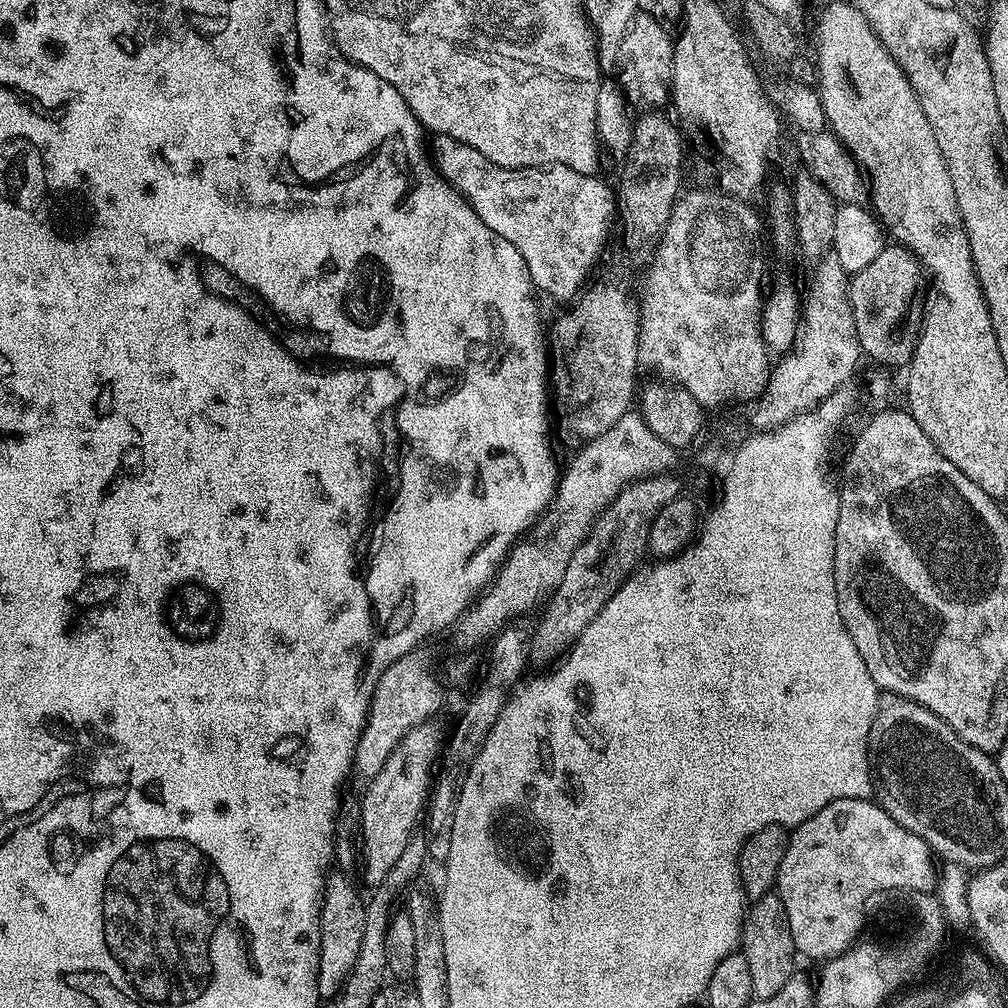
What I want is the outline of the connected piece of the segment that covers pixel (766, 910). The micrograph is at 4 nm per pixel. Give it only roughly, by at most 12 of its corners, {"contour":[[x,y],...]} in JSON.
{"contour":[[775,891],[744,913],[742,951],[755,999],[797,971],[786,906]]}

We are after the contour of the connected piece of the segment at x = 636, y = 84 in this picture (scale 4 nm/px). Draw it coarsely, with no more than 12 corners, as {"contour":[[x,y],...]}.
{"contour":[[637,11],[622,38],[618,83],[633,109],[672,91],[673,33]]}

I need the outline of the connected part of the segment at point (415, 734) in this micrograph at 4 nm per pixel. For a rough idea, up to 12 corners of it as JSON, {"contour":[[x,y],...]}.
{"contour":[[412,728],[360,800],[359,855],[384,883],[426,812],[442,736]]}

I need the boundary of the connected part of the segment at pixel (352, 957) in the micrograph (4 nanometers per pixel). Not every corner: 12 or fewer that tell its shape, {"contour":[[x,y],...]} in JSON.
{"contour":[[329,871],[320,898],[318,994],[346,982],[366,930],[365,897]]}

